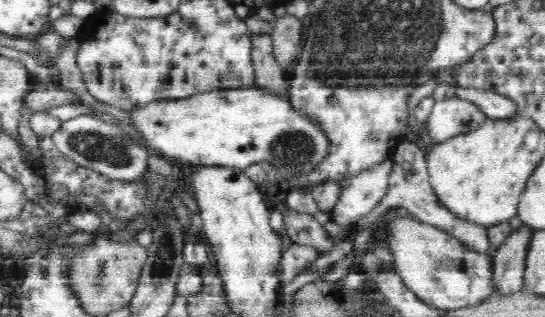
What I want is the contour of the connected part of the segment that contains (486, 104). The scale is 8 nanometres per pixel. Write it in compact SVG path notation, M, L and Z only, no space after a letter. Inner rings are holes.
M455 87L456 97L479 104L490 120L506 121L519 116L519 105L510 98L484 91Z

